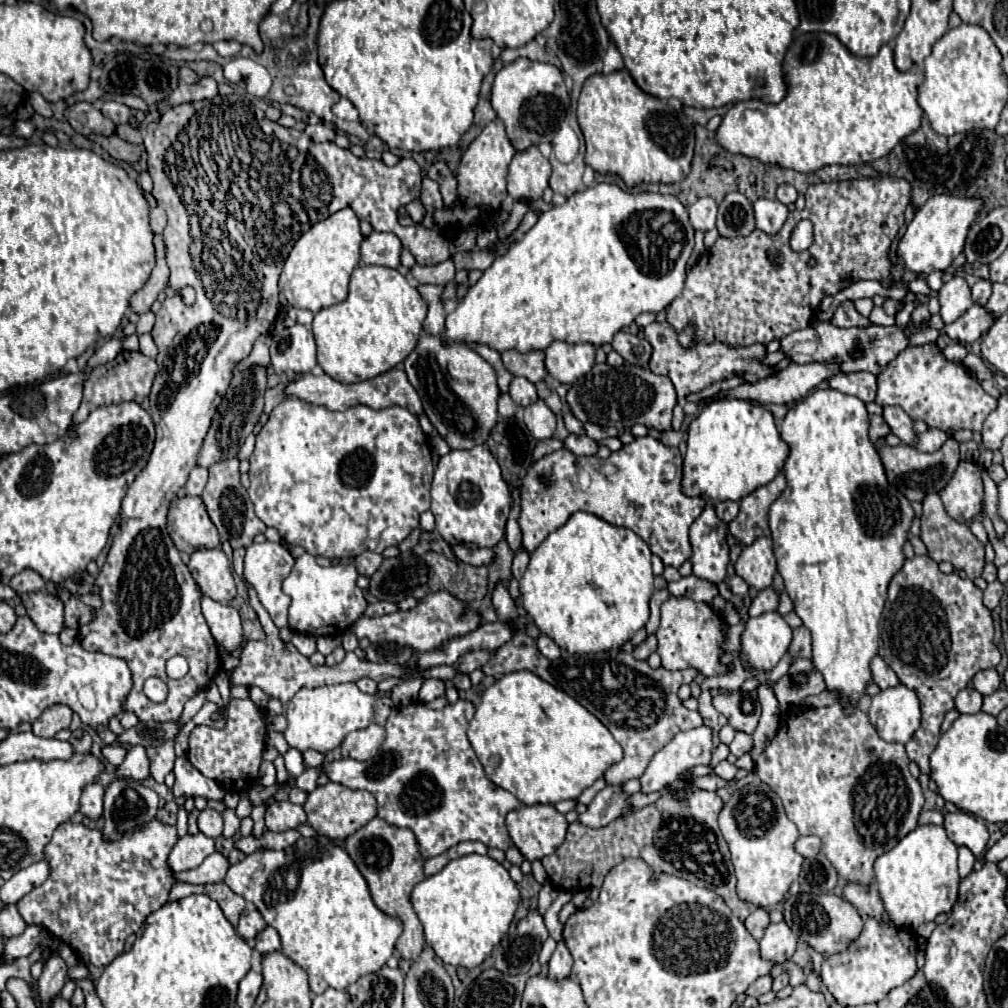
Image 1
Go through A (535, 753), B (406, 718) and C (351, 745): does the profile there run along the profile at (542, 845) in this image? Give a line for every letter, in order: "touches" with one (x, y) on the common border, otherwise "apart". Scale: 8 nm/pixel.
A: touches (538, 803)
B: touches (505, 823)
C: apart

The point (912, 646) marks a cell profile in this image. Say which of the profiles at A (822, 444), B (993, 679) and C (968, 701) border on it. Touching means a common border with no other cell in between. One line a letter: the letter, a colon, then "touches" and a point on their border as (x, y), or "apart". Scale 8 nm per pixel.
A: touches (883, 607)
B: touches (978, 671)
C: touches (959, 692)

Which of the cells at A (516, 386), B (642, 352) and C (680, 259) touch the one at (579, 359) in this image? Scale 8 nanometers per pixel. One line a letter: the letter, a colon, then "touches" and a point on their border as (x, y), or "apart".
A: apart
B: apart
C: touches (571, 343)

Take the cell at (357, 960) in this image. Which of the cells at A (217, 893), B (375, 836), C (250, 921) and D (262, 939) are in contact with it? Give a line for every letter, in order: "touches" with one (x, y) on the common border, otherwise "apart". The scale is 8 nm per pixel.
A: touches (234, 891)
B: touches (372, 898)
C: touches (258, 911)
D: touches (278, 934)

